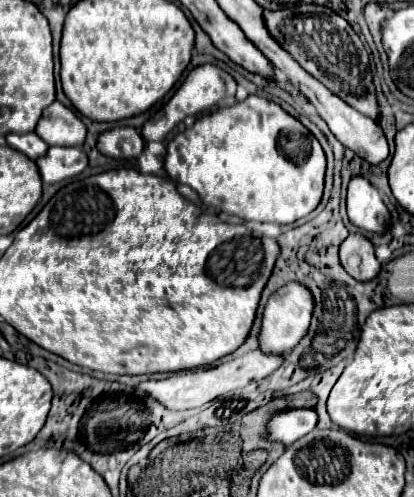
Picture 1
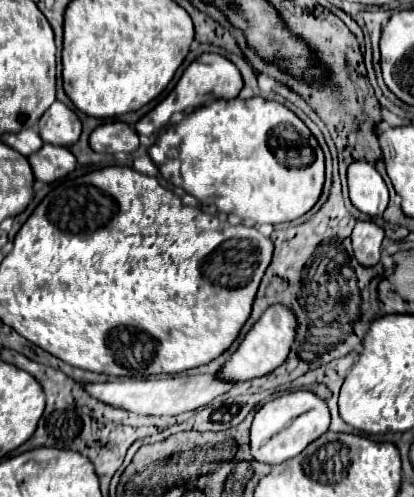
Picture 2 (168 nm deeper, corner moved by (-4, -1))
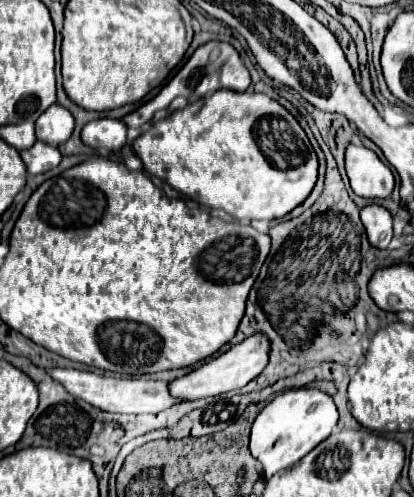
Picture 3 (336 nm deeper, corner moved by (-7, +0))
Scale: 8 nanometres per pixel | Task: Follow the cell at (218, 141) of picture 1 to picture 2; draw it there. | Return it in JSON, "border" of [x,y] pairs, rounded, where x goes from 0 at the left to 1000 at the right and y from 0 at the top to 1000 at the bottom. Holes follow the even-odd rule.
{"border":[[[643,197],[522,201],[517,209],[454,229],[435,249],[420,249],[386,270],[382,286],[362,298],[362,318],[406,366],[444,378],[488,410],[517,410],[541,431],[565,431],[614,447],[700,447],[754,423],[783,374],[783,310],[768,290],[744,334],[696,338],[667,322],[662,302],[652,298],[652,270],[676,249],[700,245],[700,237],[715,233],[691,213]]]}

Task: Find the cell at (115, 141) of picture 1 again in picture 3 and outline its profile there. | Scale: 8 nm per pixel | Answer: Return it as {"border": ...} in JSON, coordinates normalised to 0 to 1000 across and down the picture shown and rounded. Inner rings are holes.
{"border":[[[234,239],[200,256],[196,284],[220,296],[287,300],[307,280],[307,256],[278,239]]]}

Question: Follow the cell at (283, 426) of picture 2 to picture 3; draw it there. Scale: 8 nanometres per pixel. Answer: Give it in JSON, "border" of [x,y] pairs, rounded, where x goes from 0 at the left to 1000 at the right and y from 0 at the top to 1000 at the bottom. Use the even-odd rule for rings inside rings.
{"border":[[[703,783],[669,795],[640,815],[621,835],[606,863],[606,915],[635,936],[640,960],[659,960],[669,948],[684,948],[713,936],[775,887],[785,887],[804,859],[814,855],[819,831],[804,803],[771,783]]]}

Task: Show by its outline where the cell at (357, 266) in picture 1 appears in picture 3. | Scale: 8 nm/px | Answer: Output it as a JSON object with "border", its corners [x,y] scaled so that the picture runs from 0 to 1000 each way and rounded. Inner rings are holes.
{"border":[[[886,412],[872,421],[872,445],[882,453],[896,493],[915,497],[915,501],[935,501],[935,493],[949,477],[944,429],[920,412]]]}

